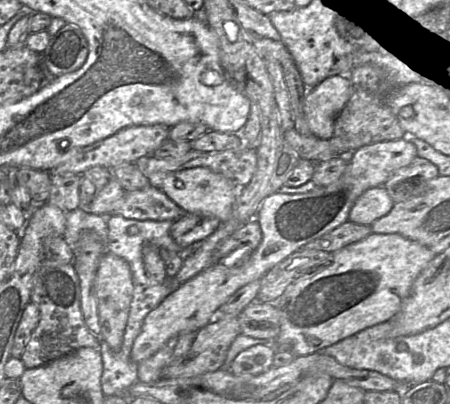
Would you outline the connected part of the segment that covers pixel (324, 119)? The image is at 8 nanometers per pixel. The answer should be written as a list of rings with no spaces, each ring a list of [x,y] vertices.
[[[349,75],[328,77],[309,89],[305,97],[304,111],[313,135],[321,139],[334,136],[336,117],[348,104],[353,93]]]

